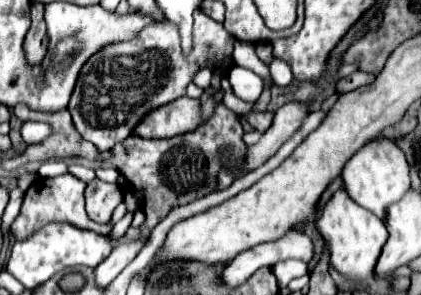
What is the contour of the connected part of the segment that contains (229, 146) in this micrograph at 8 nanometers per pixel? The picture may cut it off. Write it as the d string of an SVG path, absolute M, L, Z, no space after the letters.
M217 103L213 115L195 131L167 139L143 139L131 135L123 143L117 143L113 147L113 159L109 159L109 163L115 165L127 177L129 185L133 185L135 189L145 189L145 197L141 203L145 223L139 229L129 229L125 237L121 237L115 245L129 239L149 237L153 227L175 205L187 205L195 199L209 195L215 189L215 179L219 169L223 167L221 163L225 161L225 155L229 155L231 161L239 161L245 157L245 143L242 137L243 127L239 117L233 111L229 111L223 103Z

